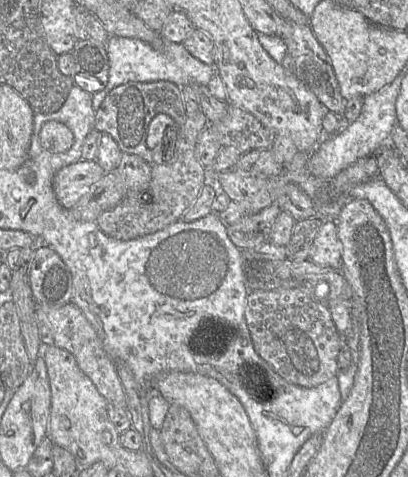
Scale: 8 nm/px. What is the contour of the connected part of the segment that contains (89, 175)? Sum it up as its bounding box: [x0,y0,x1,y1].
[53,160,105,209]

